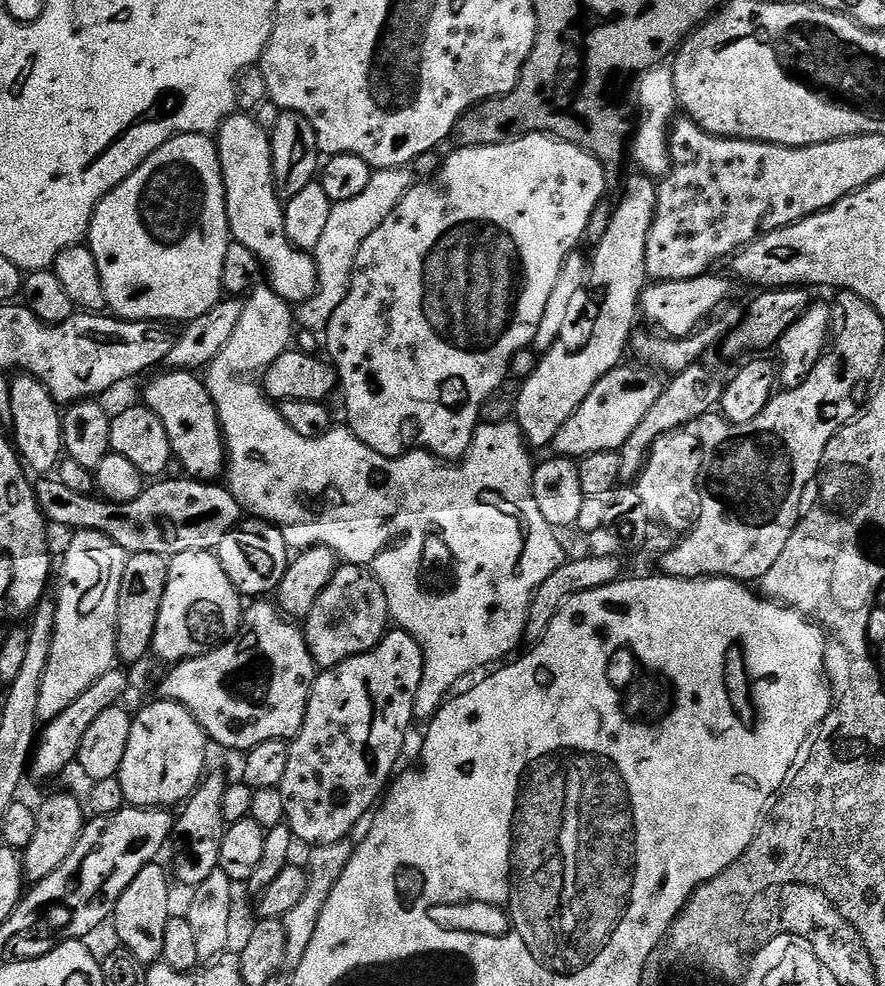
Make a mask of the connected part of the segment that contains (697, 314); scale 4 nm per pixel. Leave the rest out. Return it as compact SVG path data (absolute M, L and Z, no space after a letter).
M709 274L698 278L686 278L678 282L657 280L649 283L648 287L640 295L639 315L643 319L645 316L656 327L653 329L659 330L665 337L674 340L685 340L687 336L692 335L709 319L707 316L716 307L719 309L731 301L728 299L732 296L733 281L727 275L725 275L726 277L716 275Z

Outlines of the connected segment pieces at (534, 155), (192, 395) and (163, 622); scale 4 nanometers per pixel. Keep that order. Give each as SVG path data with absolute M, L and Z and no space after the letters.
M543 132L521 134L504 144L491 144L481 148L455 149L444 160L444 169L440 172L440 180L444 184L417 183L398 202L398 206L362 242L362 250L358 250L356 266L349 282L345 300L333 317L330 318L326 331L327 359L336 370L339 387L344 388L344 408L348 411L347 427L363 444L370 446L383 456L402 456L405 452L423 450L439 456L445 462L459 461L470 450L476 430L481 423L480 407L500 388L500 383L508 376L508 367L512 359L531 345L536 338L536 331L546 314L546 302L550 302L550 294L554 294L554 286L558 282L560 272L564 269L566 257L580 244L580 239L588 232L588 223L604 196L603 164L598 163L589 152L578 146L567 144Z
M164 370L161 376L154 377L145 386L143 403L162 418L162 426L166 426L166 434L172 443L173 457L178 464L180 460L181 466L188 471L185 473L197 480L212 482L226 472L224 431L220 428L220 419L207 383L198 377L196 372Z
M212 552L178 554L171 557L168 566L166 595L162 598L162 610L158 610L151 655L165 660L168 666L204 656L232 639L240 630L241 619L242 597L230 578L226 578L219 555Z

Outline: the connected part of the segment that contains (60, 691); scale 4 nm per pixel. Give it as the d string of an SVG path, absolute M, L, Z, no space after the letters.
M76 532L64 552L64 565L59 565L60 589L54 593L56 621L54 638L50 646L50 658L46 662L46 674L42 674L42 694L38 698L38 714L41 721L58 718L98 678L102 678L117 663L116 658L116 619L118 618L118 586L122 586L122 570L126 553L110 538L100 532Z

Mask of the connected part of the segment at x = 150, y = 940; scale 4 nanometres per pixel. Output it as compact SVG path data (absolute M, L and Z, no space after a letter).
M160 862L147 864L142 870L138 870L138 878L126 886L122 898L118 898L116 909L110 917L111 927L116 927L116 936L119 943L138 962L145 966L151 966L160 960L162 954L162 942L166 939L166 922L169 920L169 897L172 884L170 876L164 873Z

